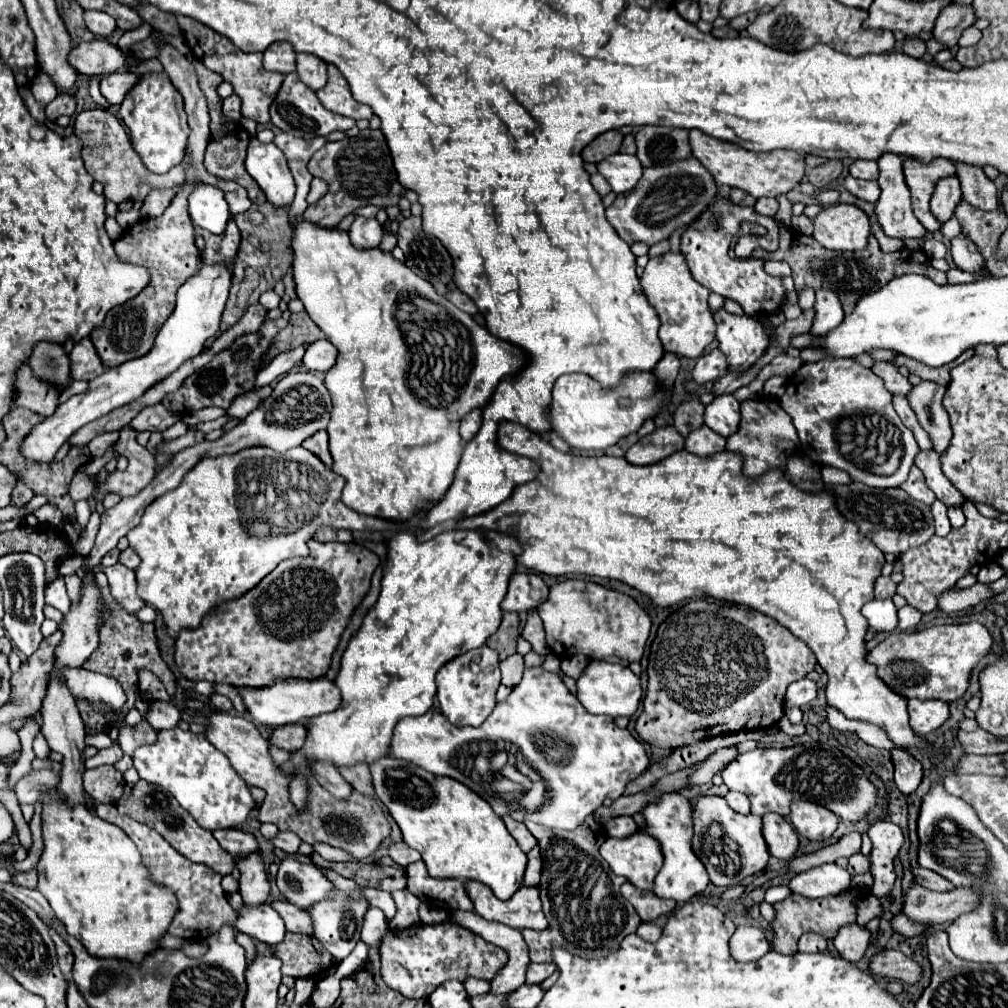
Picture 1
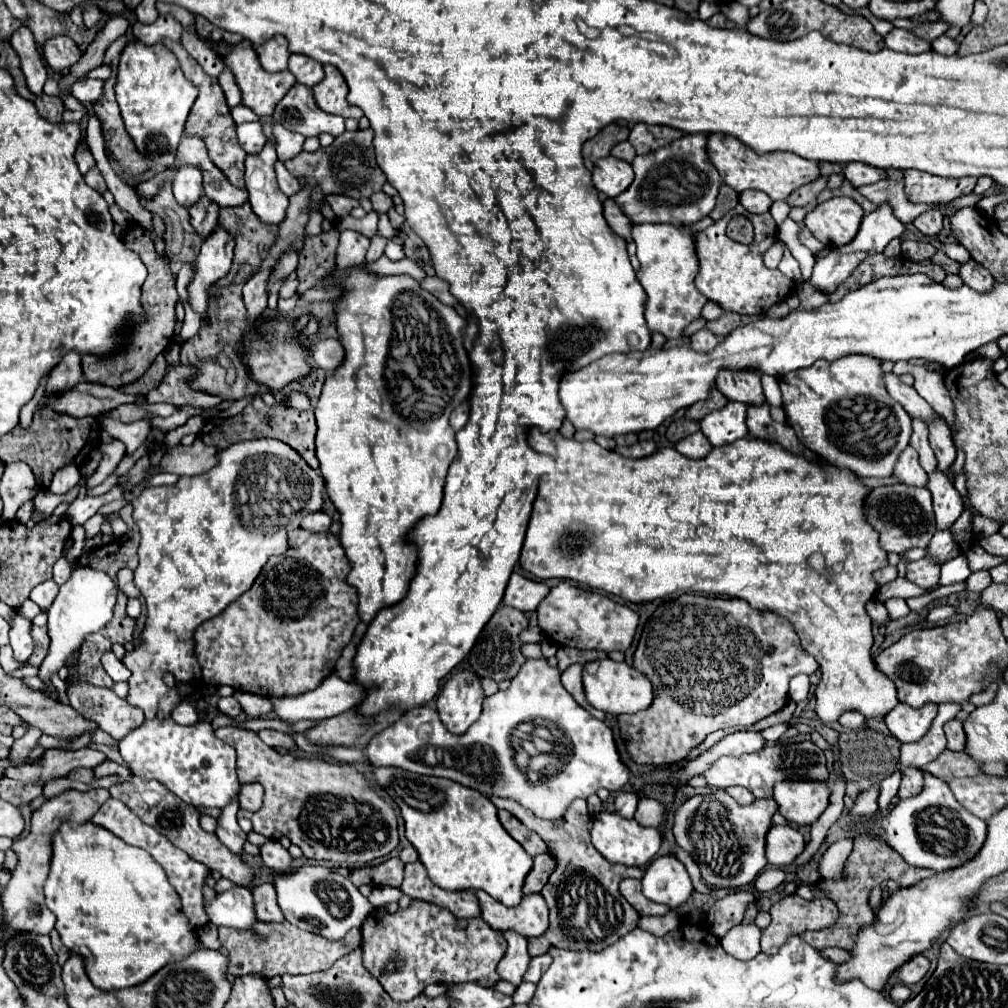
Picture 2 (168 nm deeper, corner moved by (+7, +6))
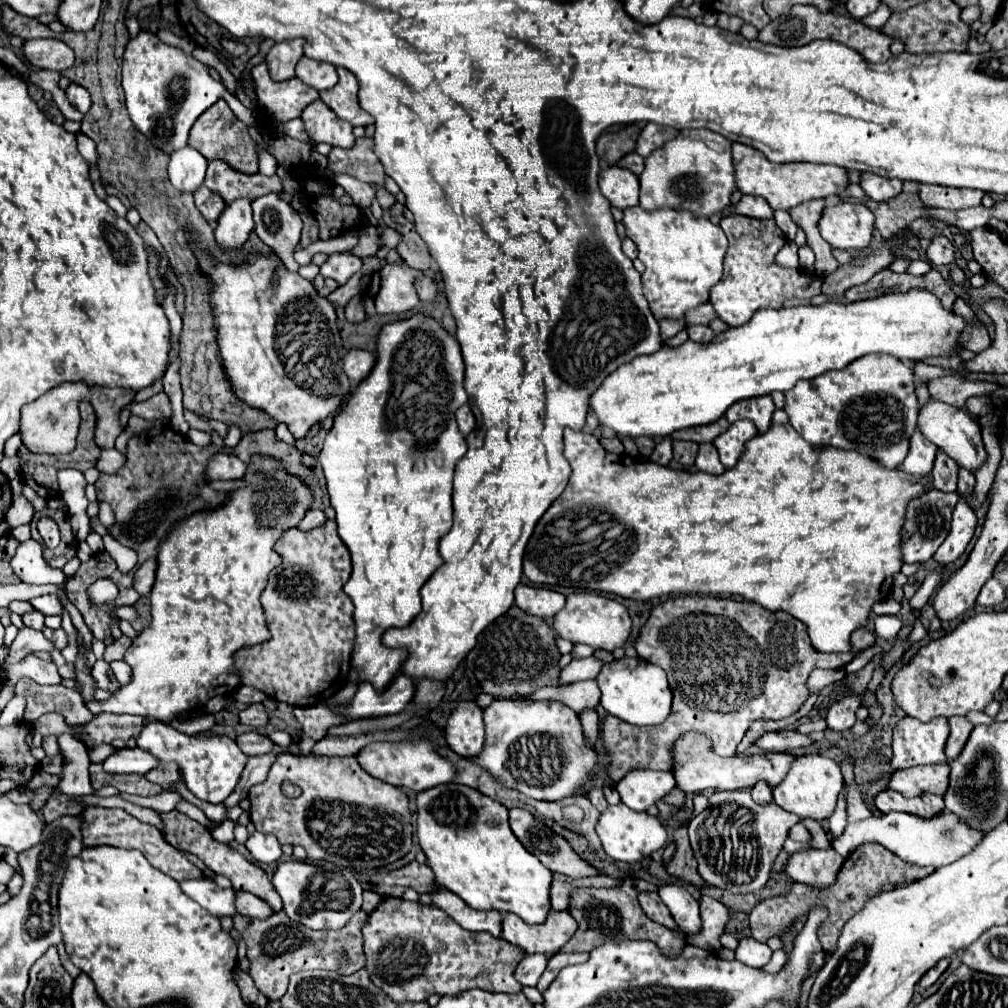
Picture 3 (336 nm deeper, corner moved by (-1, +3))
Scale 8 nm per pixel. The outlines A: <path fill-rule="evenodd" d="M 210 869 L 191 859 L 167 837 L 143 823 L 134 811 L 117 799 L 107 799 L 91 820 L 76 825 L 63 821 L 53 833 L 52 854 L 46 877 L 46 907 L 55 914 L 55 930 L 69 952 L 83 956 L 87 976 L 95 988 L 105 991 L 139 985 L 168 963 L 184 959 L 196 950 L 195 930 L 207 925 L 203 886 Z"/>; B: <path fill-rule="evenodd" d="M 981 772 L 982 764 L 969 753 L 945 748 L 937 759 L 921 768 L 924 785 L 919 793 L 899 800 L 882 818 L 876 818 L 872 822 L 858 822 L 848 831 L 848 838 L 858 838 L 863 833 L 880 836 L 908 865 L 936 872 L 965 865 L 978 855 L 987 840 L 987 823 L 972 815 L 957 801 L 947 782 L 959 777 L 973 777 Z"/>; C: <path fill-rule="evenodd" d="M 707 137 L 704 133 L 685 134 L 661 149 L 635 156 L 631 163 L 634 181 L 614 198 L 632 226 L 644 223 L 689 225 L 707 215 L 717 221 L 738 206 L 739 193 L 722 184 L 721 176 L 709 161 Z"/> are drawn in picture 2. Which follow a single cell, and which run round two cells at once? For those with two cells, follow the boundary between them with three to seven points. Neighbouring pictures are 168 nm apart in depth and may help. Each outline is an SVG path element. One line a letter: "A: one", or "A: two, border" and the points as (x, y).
A: two, border (89, 820), (129, 844), (139, 846), (157, 863), (178, 895), (181, 913), (194, 931)
B: two, border (921, 769), (926, 769), (946, 782)
C: two, border (722, 184), (717, 191), (714, 206), (708, 215)

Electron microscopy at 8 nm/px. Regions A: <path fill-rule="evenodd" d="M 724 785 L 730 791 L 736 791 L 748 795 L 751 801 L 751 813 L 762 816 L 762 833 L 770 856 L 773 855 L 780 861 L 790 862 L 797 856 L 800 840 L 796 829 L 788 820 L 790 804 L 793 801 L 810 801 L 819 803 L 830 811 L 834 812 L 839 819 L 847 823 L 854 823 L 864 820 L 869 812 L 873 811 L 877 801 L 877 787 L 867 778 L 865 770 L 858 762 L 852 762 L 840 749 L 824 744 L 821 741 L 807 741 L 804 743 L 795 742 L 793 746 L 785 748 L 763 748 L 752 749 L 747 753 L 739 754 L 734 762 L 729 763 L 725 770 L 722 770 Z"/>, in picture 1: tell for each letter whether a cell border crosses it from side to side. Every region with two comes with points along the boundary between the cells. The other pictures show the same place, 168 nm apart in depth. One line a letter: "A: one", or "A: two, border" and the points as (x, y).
A: two, border (762, 816), (766, 812), (774, 812), (787, 818)

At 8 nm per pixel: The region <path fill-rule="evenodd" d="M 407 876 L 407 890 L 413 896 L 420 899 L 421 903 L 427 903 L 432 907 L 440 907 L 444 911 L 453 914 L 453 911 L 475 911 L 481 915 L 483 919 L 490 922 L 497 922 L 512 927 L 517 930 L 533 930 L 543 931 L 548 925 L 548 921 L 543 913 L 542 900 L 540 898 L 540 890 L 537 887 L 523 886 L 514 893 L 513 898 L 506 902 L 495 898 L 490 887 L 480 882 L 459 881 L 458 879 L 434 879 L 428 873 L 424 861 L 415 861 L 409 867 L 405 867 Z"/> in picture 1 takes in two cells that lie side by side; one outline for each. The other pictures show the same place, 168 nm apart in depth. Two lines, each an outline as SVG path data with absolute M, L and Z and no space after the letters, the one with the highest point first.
M415 861L405 867L407 876L407 890L432 907L440 907L453 914L453 911L475 911L472 900L466 892L465 881L458 879L434 879L428 873L424 861Z
M473 880L466 881L466 892L483 919L517 930L543 931L548 921L543 913L540 890L523 886L506 902L495 898L490 887Z

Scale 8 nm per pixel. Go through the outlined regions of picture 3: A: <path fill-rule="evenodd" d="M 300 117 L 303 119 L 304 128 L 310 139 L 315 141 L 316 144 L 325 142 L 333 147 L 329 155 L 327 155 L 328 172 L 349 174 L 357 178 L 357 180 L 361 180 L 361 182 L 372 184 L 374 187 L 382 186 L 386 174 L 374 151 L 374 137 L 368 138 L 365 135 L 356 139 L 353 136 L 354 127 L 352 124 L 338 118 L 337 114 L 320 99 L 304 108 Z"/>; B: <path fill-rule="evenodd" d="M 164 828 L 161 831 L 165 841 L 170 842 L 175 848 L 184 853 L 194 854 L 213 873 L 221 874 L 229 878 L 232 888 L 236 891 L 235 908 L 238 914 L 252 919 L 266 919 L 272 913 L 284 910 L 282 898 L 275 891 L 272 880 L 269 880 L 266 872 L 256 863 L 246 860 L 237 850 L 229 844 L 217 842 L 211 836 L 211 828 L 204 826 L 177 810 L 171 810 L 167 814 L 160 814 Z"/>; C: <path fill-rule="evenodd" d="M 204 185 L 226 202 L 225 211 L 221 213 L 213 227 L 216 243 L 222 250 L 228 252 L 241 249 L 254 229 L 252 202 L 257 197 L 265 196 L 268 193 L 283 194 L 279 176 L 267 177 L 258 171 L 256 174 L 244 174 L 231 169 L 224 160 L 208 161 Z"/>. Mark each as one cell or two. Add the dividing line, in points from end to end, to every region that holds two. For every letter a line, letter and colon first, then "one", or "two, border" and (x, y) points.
A: two, border (356, 139), (349, 148), (333, 147)
B: two, border (236, 891), (244, 890), (257, 895), (272, 912)
C: two, border (253, 201), (246, 197), (238, 197), (226, 205)

